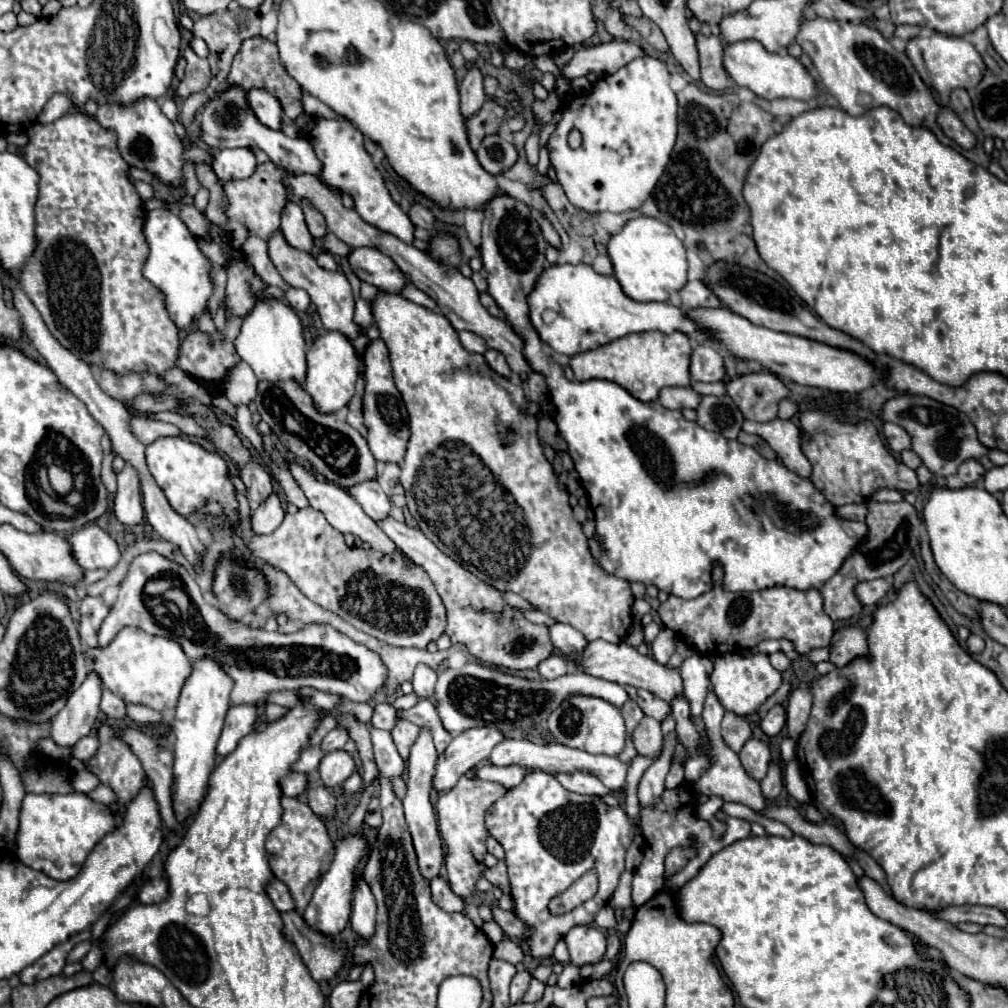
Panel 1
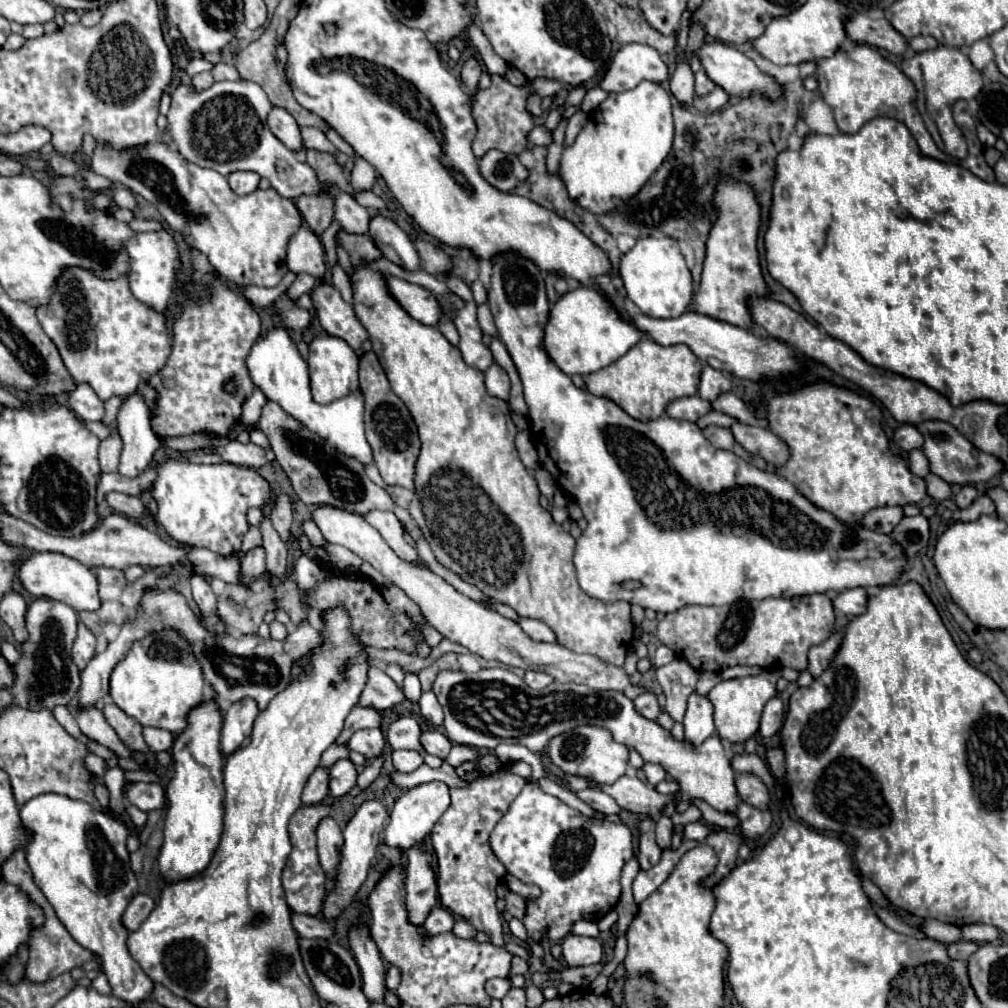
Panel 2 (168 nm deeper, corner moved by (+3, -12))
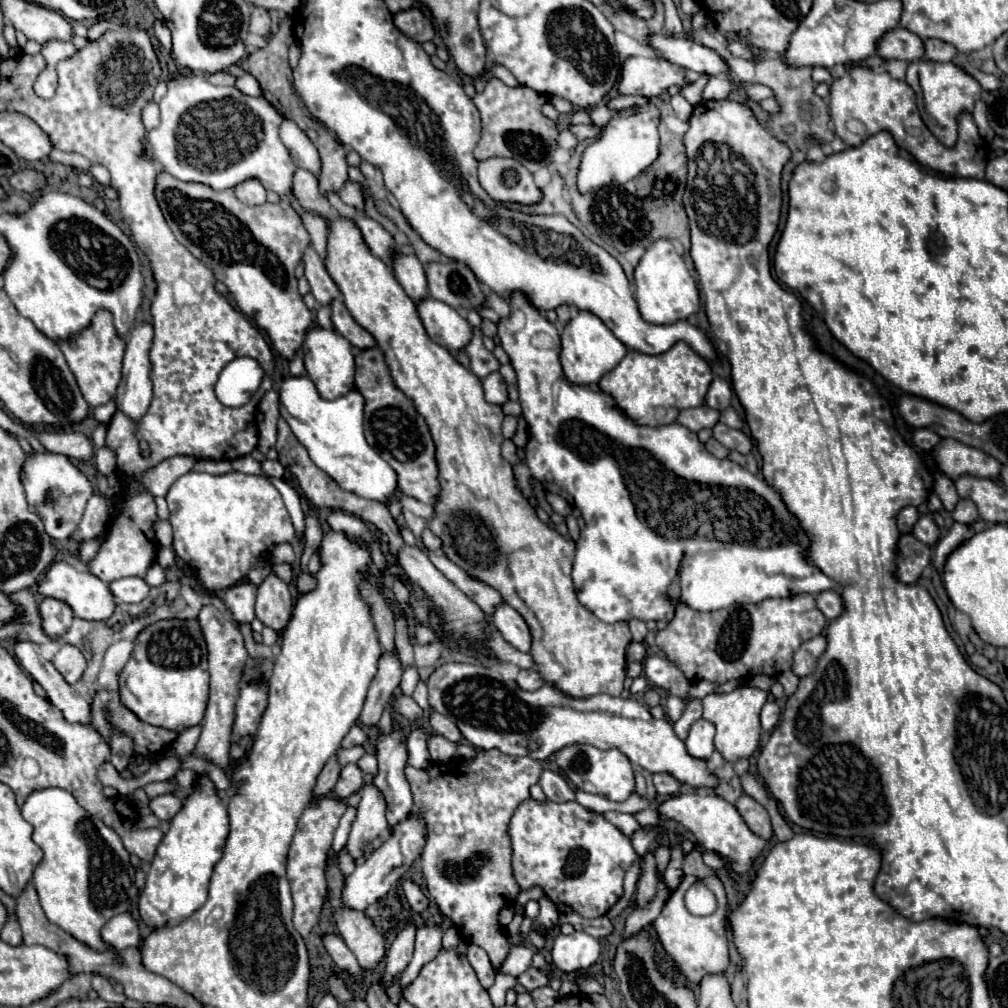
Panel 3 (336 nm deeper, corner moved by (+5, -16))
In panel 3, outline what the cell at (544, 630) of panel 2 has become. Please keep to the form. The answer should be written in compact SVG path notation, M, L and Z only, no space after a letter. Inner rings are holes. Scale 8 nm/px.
M502 604L492 616L490 622L494 622L494 626L502 632L504 640L510 642L514 648L528 652L532 648L532 634L528 624L524 622L524 618L510 608L508 604Z

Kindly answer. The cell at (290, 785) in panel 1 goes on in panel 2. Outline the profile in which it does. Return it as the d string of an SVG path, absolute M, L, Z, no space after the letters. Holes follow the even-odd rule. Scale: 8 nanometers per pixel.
M318 766L304 786L302 802L312 806L312 804L320 804L326 796L328 796L328 768Z

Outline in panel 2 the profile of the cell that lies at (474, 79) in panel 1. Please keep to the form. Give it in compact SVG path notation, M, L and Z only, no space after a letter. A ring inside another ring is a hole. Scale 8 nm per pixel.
M470 56L470 58L464 62L464 66L462 66L462 82L464 82L464 86L466 86L466 90L468 90L468 94L470 94L472 98L474 98L474 94L476 94L476 86L478 86L480 74L482 74L480 62L478 62L474 56Z

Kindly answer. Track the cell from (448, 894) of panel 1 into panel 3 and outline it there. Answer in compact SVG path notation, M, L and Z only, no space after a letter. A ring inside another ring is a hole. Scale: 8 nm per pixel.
M432 924L432 926L424 926L418 930L416 934L416 948L414 948L414 956L408 964L408 968L404 970L404 976L400 976L398 984L402 988L406 988L420 972L420 968L434 960L436 954L442 950L442 936L444 936L444 930L438 926L438 924Z

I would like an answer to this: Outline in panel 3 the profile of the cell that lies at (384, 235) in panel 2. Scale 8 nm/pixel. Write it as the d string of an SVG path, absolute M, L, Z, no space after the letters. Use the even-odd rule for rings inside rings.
M396 252L396 260L392 260L392 270L404 292L414 300L422 300L428 296L428 284L424 276L424 266L416 258L416 254L406 254L406 252Z

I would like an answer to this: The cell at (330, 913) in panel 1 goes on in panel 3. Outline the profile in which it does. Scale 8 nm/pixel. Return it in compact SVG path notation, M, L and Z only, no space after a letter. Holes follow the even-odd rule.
M366 784L362 788L358 816L352 824L352 832L346 844L346 850L354 860L364 856L364 848L374 838L378 838L382 832L388 832L388 820L384 820L384 816L386 816L386 804L382 792L372 784Z

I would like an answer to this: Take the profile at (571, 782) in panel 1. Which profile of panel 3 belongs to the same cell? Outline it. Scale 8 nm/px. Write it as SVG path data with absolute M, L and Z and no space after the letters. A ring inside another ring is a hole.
M604 812L604 818L612 822L618 830L622 830L626 836L630 836L634 830L640 828L640 824L632 818L632 814L622 814L622 812Z

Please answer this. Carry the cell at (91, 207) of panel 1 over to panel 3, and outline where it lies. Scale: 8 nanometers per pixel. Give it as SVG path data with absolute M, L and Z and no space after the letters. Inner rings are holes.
M100 310L92 318L92 322L78 334L56 340L58 348L62 350L72 374L76 376L76 382L80 386L80 392L84 400L94 408L100 404L110 402L116 396L116 388L122 376L122 358L126 348L126 338L120 336L112 324L112 312Z

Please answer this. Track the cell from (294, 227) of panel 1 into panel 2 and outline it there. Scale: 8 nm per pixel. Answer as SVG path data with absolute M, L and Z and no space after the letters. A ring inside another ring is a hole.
M302 226L292 236L286 264L288 264L288 270L292 270L294 274L306 272L316 280L322 280L326 276L328 266L324 260L324 246L308 226Z

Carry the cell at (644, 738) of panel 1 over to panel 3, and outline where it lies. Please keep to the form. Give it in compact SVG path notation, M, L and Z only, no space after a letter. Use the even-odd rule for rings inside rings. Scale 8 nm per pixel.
M654 774L654 786L656 786L658 794L670 796L670 794L678 792L680 782L674 776L670 776L670 774Z

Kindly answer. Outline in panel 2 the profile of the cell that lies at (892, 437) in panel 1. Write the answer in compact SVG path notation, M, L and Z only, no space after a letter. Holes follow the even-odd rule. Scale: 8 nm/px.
M904 424L902 428L898 428L898 430L894 432L894 442L896 442L896 446L898 446L900 450L910 452L910 450L914 450L914 448L922 448L924 436L916 430L916 426Z

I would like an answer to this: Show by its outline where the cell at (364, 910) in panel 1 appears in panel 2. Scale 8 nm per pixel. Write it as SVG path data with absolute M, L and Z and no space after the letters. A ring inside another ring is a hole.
M354 928L350 932L350 948L358 960L362 972L362 990L370 1002L384 1002L386 988L386 970L380 958L380 952L366 928Z

